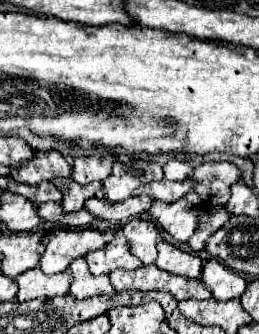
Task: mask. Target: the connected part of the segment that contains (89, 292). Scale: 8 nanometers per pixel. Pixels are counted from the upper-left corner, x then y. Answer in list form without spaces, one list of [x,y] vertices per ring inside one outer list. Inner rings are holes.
[[[77,258],[71,264],[71,272],[73,272],[73,284],[69,288],[69,292],[75,298],[89,298],[89,296],[97,296],[97,294],[105,294],[111,296],[115,294],[109,276],[93,276],[89,272],[89,266],[85,262],[85,258]]]

